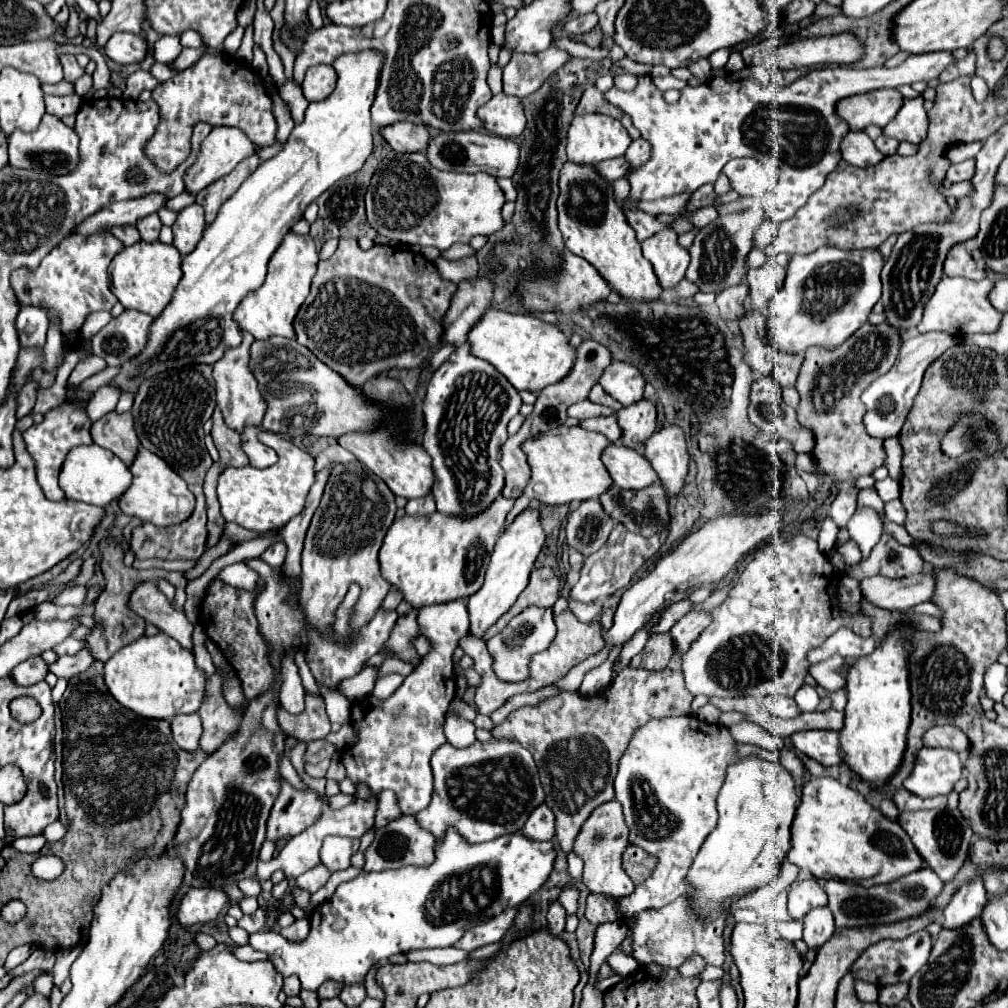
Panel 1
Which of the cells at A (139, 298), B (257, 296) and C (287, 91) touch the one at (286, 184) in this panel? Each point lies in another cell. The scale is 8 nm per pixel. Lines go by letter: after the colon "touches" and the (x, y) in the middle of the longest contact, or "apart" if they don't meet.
A: touches (175, 289)
B: touches (261, 285)
C: touches (304, 114)

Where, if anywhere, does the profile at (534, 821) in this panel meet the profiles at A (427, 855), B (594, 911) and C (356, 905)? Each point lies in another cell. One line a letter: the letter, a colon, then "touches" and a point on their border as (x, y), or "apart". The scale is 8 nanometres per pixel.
A: apart
B: apart
C: touches (533, 839)

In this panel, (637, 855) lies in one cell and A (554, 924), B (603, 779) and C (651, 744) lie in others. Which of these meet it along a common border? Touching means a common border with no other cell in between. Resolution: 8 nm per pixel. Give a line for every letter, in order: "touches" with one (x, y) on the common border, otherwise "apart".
A: apart
B: apart
C: touches (650, 855)

